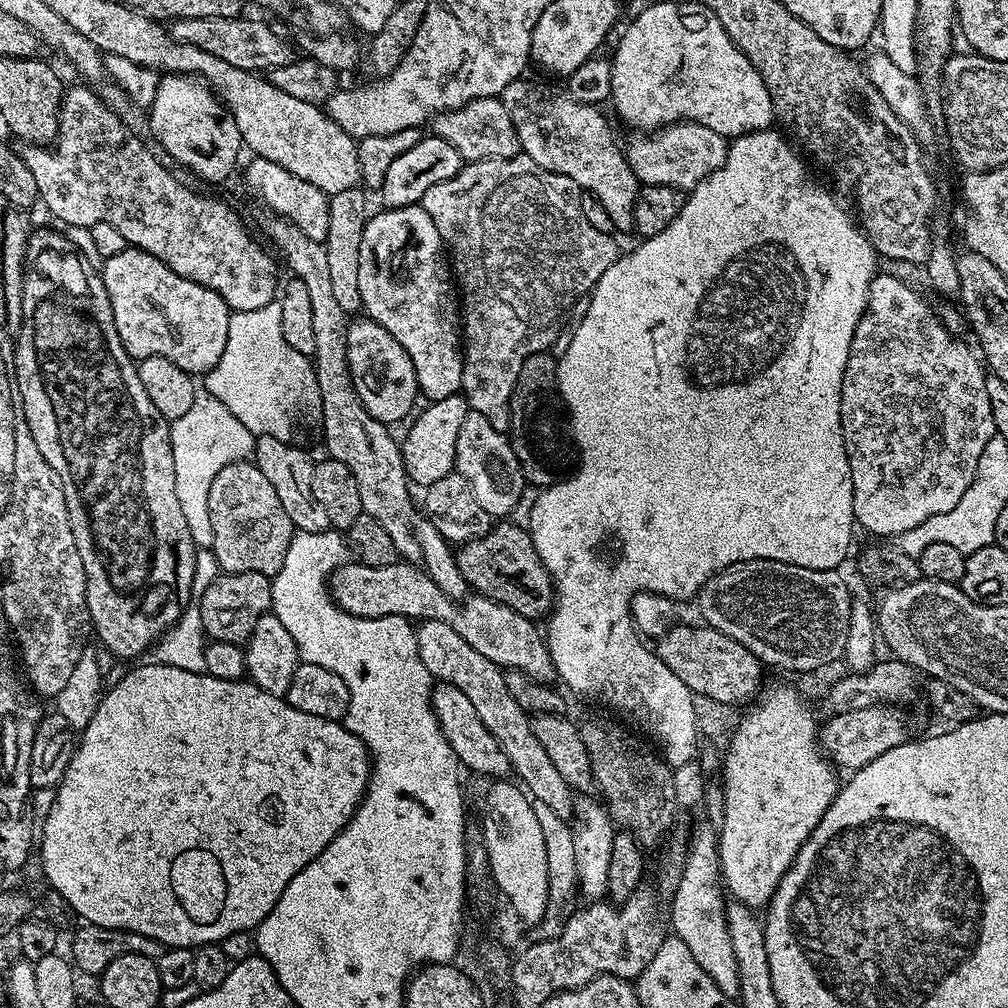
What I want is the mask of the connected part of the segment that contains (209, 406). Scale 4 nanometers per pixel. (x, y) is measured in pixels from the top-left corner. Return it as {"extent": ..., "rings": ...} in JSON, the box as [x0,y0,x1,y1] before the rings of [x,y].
{"extent":[171,394,254,486],"rings":[[[197,394],[194,406],[182,414],[182,418],[171,421],[172,453],[174,454],[174,478],[177,485],[200,484],[207,486],[214,482],[214,474],[222,470],[222,466],[234,460],[251,457],[254,452],[254,437],[218,398],[207,394]]]}

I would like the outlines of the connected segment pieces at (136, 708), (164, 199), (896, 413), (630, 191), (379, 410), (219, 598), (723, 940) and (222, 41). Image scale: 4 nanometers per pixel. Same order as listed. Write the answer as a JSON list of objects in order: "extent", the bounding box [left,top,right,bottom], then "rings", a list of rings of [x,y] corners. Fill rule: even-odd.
[{"extent":[38,662,372,950],"rings":[[[155,662],[147,663],[142,665],[141,668],[130,669],[109,692],[107,689],[101,695],[98,710],[94,710],[94,718],[90,718],[90,722],[79,733],[78,743],[75,745],[70,762],[66,766],[66,774],[54,789],[56,797],[53,798],[52,805],[48,808],[48,817],[44,820],[44,837],[41,840],[39,837],[38,840],[40,864],[44,867],[45,878],[48,879],[47,887],[53,892],[62,894],[62,898],[66,898],[66,902],[70,902],[70,906],[81,921],[106,926],[107,928],[126,930],[134,934],[142,934],[146,938],[157,940],[159,944],[169,948],[191,948],[195,950],[201,944],[219,944],[221,940],[226,939],[230,934],[252,932],[263,922],[266,914],[270,914],[270,910],[274,910],[278,898],[282,898],[282,890],[286,890],[286,886],[290,886],[290,878],[294,878],[294,874],[298,874],[307,864],[314,862],[314,858],[318,858],[318,854],[322,854],[322,850],[326,850],[326,846],[330,846],[333,838],[350,822],[356,808],[364,801],[364,791],[368,789],[368,778],[372,775],[372,762],[367,746],[349,728],[344,727],[341,721],[314,718],[314,714],[305,714],[302,710],[294,710],[294,706],[290,706],[285,697],[270,694],[247,679],[223,680],[217,676],[207,675],[204,672],[182,670],[178,666],[166,666]]]},{"extent":[22,88,278,312],"rings":[[[71,88],[65,91],[60,102],[60,125],[56,131],[56,139],[51,146],[28,146],[23,149],[22,155],[26,166],[30,170],[30,174],[34,176],[34,182],[38,186],[40,195],[39,203],[48,207],[48,212],[52,216],[57,216],[64,223],[64,226],[82,226],[83,228],[94,227],[98,222],[110,222],[110,226],[114,226],[114,230],[118,230],[118,234],[122,234],[122,238],[126,238],[129,246],[140,248],[144,252],[154,254],[154,258],[158,258],[166,266],[170,266],[170,270],[174,270],[174,274],[182,274],[182,278],[190,278],[194,282],[198,282],[202,286],[206,286],[210,290],[214,290],[214,294],[226,301],[232,312],[245,312],[246,310],[258,310],[262,306],[273,303],[278,296],[278,284],[276,288],[276,264],[272,261],[272,256],[259,244],[258,241],[252,240],[250,233],[244,229],[244,224],[240,221],[240,216],[228,204],[223,204],[220,200],[215,200],[212,196],[199,196],[196,192],[191,192],[184,184],[179,184],[158,161],[152,157],[152,152],[123,124],[121,117],[113,112],[99,95],[96,96],[88,88]]]},{"extent":[840,274,996,538],"rings":[[[884,274],[872,279],[868,306],[850,342],[840,403],[859,527],[876,536],[898,538],[906,530],[922,526],[926,518],[954,510],[962,494],[970,490],[978,458],[982,458],[986,442],[996,435],[990,394],[986,394],[986,372],[981,357],[973,352],[932,313],[931,306],[906,281]]]},{"extent":[502,79,642,233],"rings":[[[528,79],[510,82],[502,93],[504,105],[506,110],[510,110],[510,118],[520,139],[521,153],[546,170],[566,174],[566,178],[579,184],[585,193],[593,192],[605,214],[612,219],[611,227],[617,233],[631,233],[634,228],[632,211],[642,185],[628,164],[625,149],[616,145],[601,109],[578,103],[567,91],[560,89],[559,92],[548,84]]]},{"extent":[346,318,418,426],"rings":[[[356,318],[349,323],[346,346],[350,374],[362,406],[383,424],[395,426],[399,420],[407,421],[408,411],[415,406],[418,397],[414,362],[410,362],[407,350],[385,328],[378,326],[378,322],[367,318]]]},{"extent":[199,572,272,645],"rings":[[[224,572],[217,580],[210,581],[200,596],[199,627],[209,641],[243,645],[254,626],[263,616],[269,615],[272,607],[272,582],[269,576],[257,572]]]},{"extent":[671,826,740,998],"rings":[[[703,826],[692,836],[692,844],[687,845],[684,869],[680,871],[680,881],[676,891],[671,893],[671,931],[686,942],[694,962],[714,978],[714,984],[722,994],[733,998],[740,995],[738,982],[738,962],[734,958],[734,946],[730,946],[730,930],[726,918],[726,892],[720,875],[720,846],[718,836],[711,827]],[[725,896],[725,900],[724,900]]]},{"extent":[170,16,294,73],"rings":[[[207,16],[206,18],[180,18],[171,25],[170,36],[177,44],[189,44],[206,50],[206,54],[214,54],[214,58],[222,58],[222,62],[230,62],[230,66],[238,66],[247,72],[259,73],[274,67],[284,67],[294,60],[292,48],[271,28],[260,20],[244,20],[240,16],[222,18]]]}]

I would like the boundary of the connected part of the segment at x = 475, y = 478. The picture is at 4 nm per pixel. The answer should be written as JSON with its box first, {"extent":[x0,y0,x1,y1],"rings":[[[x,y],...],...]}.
{"extent":[455,410,526,518],"rings":[[[471,410],[466,418],[462,418],[462,430],[458,430],[455,471],[470,482],[470,490],[474,490],[478,506],[482,506],[482,510],[493,518],[511,517],[526,485],[524,465],[514,454],[513,441],[508,438],[505,433],[494,430],[494,426],[490,426],[482,414]]]}

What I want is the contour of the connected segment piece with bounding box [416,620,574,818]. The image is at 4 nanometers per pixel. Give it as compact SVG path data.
M421 620L416 628L416 641L418 642L418 654L426 666L430 675L441 684L453 684L470 698L470 706L478 710L478 718L482 718L482 724L486 726L494 738L498 738L498 746L506 750L506 758L511 771L516 772L515 779L526 789L529 797L537 805L545 804L554 810L554 814L565 818L571 817L574 812L574 790L558 774L554 768L554 762L550 762L542 742L534 736L532 722L529 713L525 712L510 690L506 690L504 672L490 658L482 658L462 634L454 630L446 622L437 620Z

